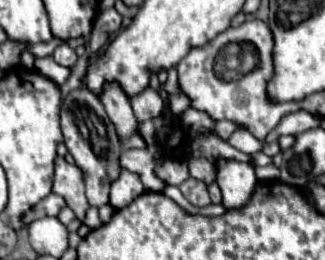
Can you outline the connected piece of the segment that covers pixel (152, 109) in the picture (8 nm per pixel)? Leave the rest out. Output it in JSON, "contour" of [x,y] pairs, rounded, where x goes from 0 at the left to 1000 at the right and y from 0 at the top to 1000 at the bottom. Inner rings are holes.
{"contour":[[[455,327],[437,358],[425,358],[425,373],[400,373],[400,404],[412,419],[418,458],[437,473],[468,450],[486,450],[505,412],[505,388],[498,388],[492,358]]]}

